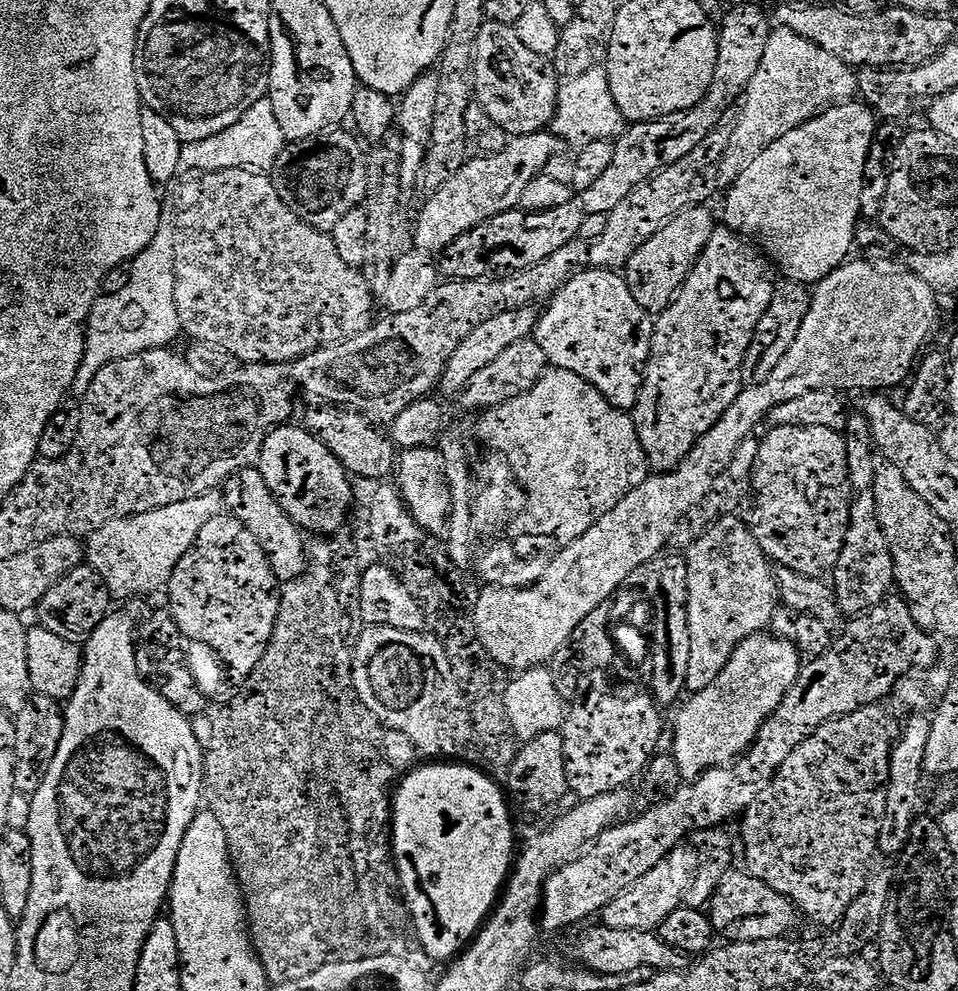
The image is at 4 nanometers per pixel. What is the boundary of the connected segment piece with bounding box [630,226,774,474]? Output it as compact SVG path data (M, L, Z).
M723 226L717 227L710 242L706 242L706 250L702 250L686 282L676 293L676 299L661 316L655 317L653 324L656 325L648 345L648 363L644 365L636 406L630 412L635 443L653 473L675 470L715 426L718 418L730 410L734 398L738 398L742 387L740 368L742 372L758 322L772 301L774 283L768 268L769 261L745 237Z

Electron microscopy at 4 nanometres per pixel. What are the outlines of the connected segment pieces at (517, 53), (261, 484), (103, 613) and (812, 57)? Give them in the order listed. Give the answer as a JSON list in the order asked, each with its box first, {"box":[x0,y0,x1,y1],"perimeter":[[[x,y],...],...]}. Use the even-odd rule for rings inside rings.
[{"box":[472,22,560,137],"perimeter":[[[486,22],[478,30],[472,58],[474,100],[495,127],[513,137],[545,131],[551,125],[560,77],[551,59],[526,48],[511,25]]]},{"box":[222,467,305,582],"perimeter":[[[259,467],[243,468],[242,471],[235,472],[222,486],[222,504],[259,544],[264,545],[268,553],[268,565],[272,567],[277,581],[291,582],[305,572],[305,537],[296,523],[282,510],[270,486],[266,486],[266,478],[262,478]]]},{"box":[34,566,113,645],"perimeter":[[[81,566],[70,570],[66,578],[46,590],[46,598],[42,598],[36,605],[34,616],[40,619],[37,620],[39,627],[50,634],[58,634],[58,638],[67,640],[70,644],[79,645],[87,641],[94,634],[94,630],[98,630],[98,626],[110,614],[113,604],[106,582],[102,582],[102,578],[93,568]]]},{"box":[719,30,854,186],"perimeter":[[[787,30],[773,31],[766,42],[766,54],[748,84],[748,90],[742,97],[744,109],[740,117],[732,124],[730,146],[722,154],[719,183],[730,186],[782,134],[790,134],[798,126],[820,115],[826,108],[843,101],[844,87],[853,83],[854,72],[843,60],[834,58],[822,50],[812,40],[802,38],[797,32]]]}]

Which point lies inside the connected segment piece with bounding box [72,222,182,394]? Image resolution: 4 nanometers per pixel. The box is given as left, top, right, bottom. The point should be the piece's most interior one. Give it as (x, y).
(142, 316)

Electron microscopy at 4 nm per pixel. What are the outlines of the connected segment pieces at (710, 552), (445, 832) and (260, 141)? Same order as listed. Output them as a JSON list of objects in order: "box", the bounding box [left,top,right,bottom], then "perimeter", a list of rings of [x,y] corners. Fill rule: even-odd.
[{"box":[682,514,778,693],"perimeter":[[[731,514],[720,517],[710,525],[695,542],[686,549],[688,565],[682,569],[686,577],[686,607],[688,609],[688,669],[684,675],[684,686],[689,693],[701,692],[722,674],[726,662],[734,650],[746,638],[759,636],[772,620],[778,609],[778,593],[773,565],[752,537],[747,523],[735,520]]]},{"box":[390,762,514,962],"perimeter":[[[456,762],[436,763],[440,764],[432,764],[429,768],[417,767],[401,779],[404,781],[401,782],[400,789],[398,789],[399,784],[395,789],[394,803],[391,805],[390,831],[392,834],[392,852],[396,855],[396,875],[400,877],[400,891],[406,905],[407,915],[410,917],[411,927],[412,924],[416,927],[416,936],[420,939],[420,944],[430,959],[448,962],[475,937],[484,921],[488,919],[510,875],[510,869],[513,867],[514,848],[512,852],[512,824],[508,821],[509,805],[506,803],[505,793],[501,789],[500,793],[482,773],[475,772],[472,768],[463,768],[460,764],[452,764]]]},{"box":[180,98,285,173],"perimeter":[[[265,98],[250,106],[230,130],[222,134],[214,134],[214,138],[206,138],[202,142],[184,144],[180,149],[180,167],[189,173],[217,172],[218,170],[234,170],[235,168],[251,168],[253,170],[270,170],[275,166],[278,154],[282,154],[285,146],[282,128],[274,118],[272,101]]]}]

